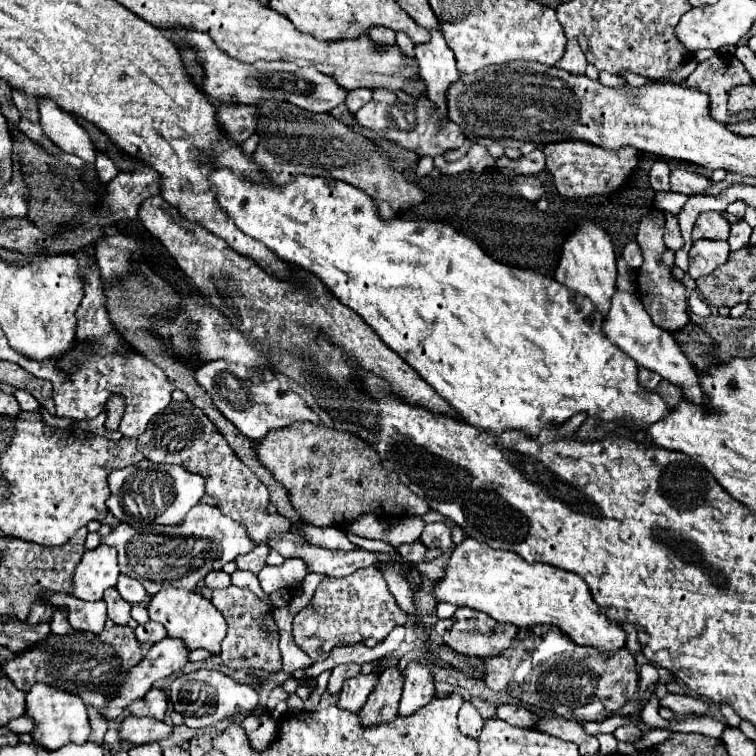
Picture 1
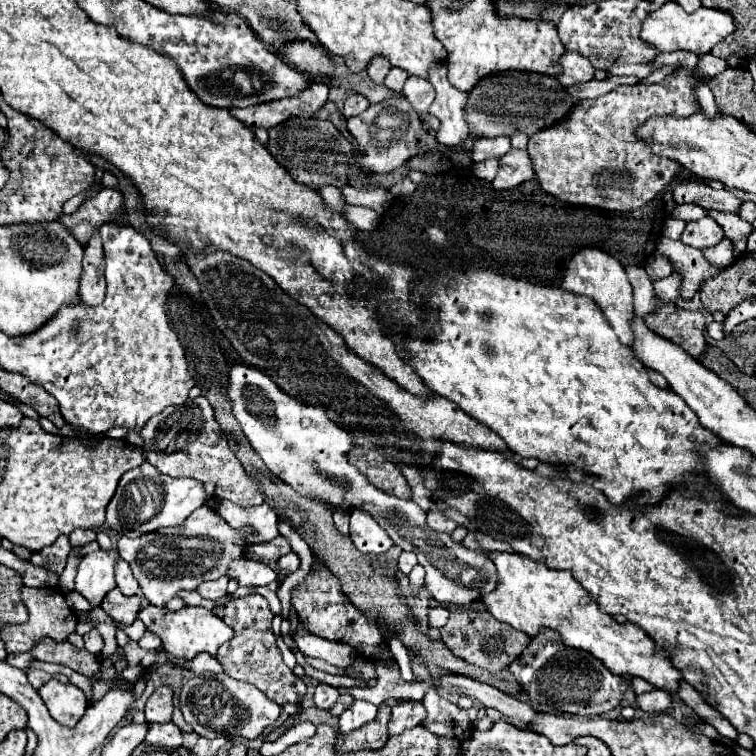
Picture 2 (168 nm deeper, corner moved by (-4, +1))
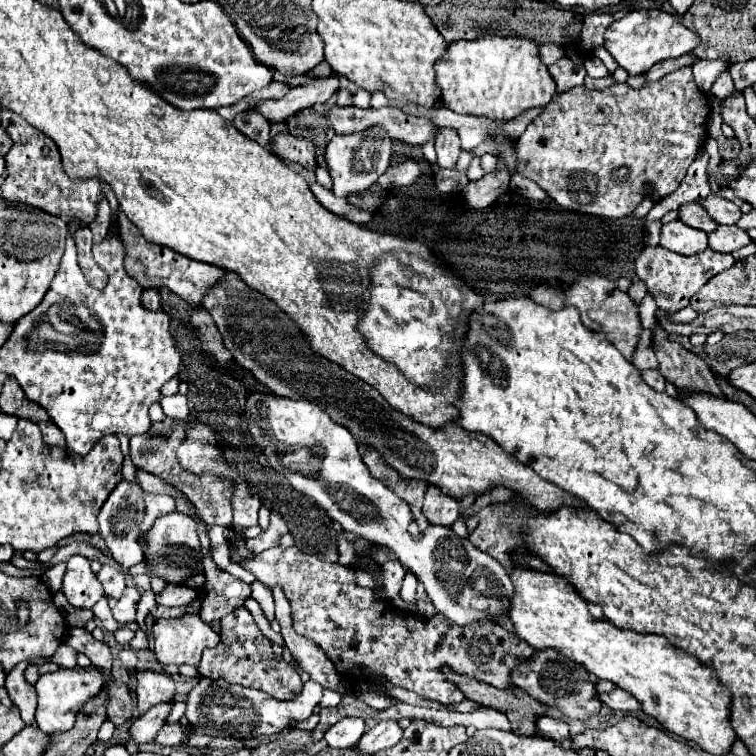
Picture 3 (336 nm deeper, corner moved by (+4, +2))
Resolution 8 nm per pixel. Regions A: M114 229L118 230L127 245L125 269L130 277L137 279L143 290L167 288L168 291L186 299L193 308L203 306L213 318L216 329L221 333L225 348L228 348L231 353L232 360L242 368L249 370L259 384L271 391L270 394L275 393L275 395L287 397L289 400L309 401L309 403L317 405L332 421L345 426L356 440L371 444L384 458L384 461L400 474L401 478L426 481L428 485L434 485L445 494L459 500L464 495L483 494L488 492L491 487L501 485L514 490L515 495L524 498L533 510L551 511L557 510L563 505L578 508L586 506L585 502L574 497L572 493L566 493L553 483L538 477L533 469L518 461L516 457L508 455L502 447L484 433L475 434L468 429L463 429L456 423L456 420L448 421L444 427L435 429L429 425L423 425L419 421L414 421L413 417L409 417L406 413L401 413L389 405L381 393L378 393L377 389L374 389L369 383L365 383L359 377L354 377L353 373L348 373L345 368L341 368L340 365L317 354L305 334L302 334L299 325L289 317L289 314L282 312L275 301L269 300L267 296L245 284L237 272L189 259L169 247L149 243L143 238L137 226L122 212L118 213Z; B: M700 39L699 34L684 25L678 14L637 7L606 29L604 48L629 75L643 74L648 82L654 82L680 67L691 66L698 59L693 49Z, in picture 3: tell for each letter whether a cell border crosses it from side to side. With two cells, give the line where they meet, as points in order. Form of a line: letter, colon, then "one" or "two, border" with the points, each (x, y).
A: two, border (224, 270), (222, 277), (202, 297), (202, 305)
B: two, border (692, 52), (655, 63), (642, 73)

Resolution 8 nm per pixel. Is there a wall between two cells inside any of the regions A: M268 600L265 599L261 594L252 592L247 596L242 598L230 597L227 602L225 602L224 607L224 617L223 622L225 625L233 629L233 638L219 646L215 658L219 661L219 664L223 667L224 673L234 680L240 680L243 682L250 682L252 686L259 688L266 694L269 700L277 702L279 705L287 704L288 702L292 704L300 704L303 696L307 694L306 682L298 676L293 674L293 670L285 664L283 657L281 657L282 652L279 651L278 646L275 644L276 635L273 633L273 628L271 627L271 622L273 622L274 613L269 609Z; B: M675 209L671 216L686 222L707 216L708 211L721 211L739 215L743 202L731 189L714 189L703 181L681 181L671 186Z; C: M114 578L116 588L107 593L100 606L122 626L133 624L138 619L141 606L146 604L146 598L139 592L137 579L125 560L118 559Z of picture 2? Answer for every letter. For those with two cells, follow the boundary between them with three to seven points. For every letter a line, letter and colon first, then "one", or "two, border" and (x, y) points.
A: one
B: two, border (676, 205), (680, 203), (696, 204), (707, 211)
C: two, border (116, 588), (128, 596), (139, 592)

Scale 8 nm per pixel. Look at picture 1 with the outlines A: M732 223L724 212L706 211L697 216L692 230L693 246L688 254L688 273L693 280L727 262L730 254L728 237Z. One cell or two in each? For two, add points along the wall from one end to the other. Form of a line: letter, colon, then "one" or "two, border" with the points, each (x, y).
A: two, border (727, 240), (698, 238), (694, 242)

